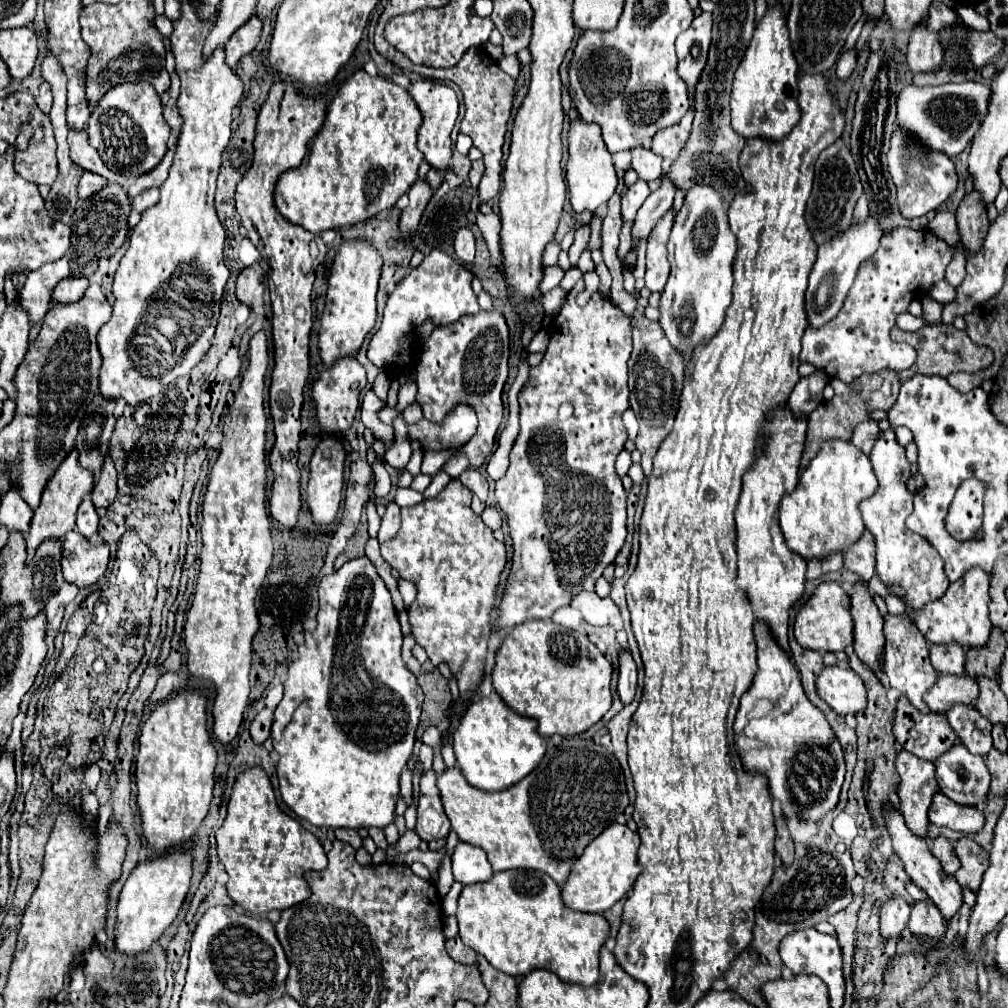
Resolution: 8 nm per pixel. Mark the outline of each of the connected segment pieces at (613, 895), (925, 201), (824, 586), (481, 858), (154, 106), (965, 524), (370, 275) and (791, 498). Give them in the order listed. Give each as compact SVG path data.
M610 824L602 836L596 836L590 846L586 846L584 854L572 866L568 880L562 884L562 900L568 908L578 912L592 912L602 914L612 908L620 898L624 898L640 874L636 852L640 848L640 836L632 832L624 824Z
M896 128L892 136L892 146L888 152L888 170L892 174L898 192L898 206L904 218L918 218L926 216L930 210L936 210L952 196L958 182L954 164L946 154L928 152L926 148L910 142L908 136L900 132L900 128Z
M822 582L814 594L800 606L794 620L794 636L800 646L824 652L840 652L852 644L852 616L850 598L838 582Z
M458 842L452 854L452 874L460 884L476 884L492 878L492 866L482 848L468 842Z
M126 82L114 86L92 108L88 126L88 142L94 146L104 164L124 176L140 176L160 164L166 154L170 126L162 116L158 92L146 82Z
M976 478L964 480L950 504L946 516L946 530L956 540L974 538L976 530L982 526L982 496L984 484Z
M354 238L346 240L332 264L326 292L326 308L320 318L320 356L326 366L332 366L338 358L350 356L360 350L364 338L374 328L376 322L376 292L382 274L382 256L366 240Z
M828 440L820 452L800 472L798 486L780 502L780 528L790 550L806 560L824 558L832 552L846 552L864 532L864 520L858 504L870 498L878 488L868 456L846 440Z

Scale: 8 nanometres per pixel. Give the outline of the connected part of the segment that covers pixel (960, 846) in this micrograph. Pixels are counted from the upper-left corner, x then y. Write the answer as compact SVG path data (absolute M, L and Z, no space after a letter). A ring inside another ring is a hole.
M966 836L954 844L954 850L962 862L962 866L954 874L954 878L958 880L960 886L978 890L982 874L988 868L988 852L980 844L976 844L972 838L966 838Z

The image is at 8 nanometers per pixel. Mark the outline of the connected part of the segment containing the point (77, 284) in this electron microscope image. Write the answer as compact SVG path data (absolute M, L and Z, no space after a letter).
M70 278L70 280L60 280L58 286L52 292L54 302L78 302L88 288L88 278Z

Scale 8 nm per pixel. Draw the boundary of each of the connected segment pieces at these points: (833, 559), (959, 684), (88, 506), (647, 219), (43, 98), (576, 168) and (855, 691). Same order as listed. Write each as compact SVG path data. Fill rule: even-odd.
M838 552L838 556L828 556L826 560L822 560L822 570L824 570L824 574L840 570L840 568L842 568L842 560L844 560L844 554L842 554L842 552Z
M938 676L934 688L926 692L926 704L932 712L946 712L954 702L976 704L978 684L970 676Z
M86 496L86 500L82 500L82 504L78 508L76 530L86 538L98 530L98 514L96 514L96 508L94 508L90 496Z
M662 176L662 186L656 192L652 192L642 204L642 208L638 210L634 230L632 230L634 238L648 238L654 224L670 210L672 200L674 200L674 190L676 190L674 184L670 184L670 180Z
M42 82L40 84L40 96L38 96L38 108L44 112L44 114L48 114L50 112L50 106L52 106L52 92L50 92L50 84L46 84L46 82Z
M580 118L572 120L568 140L570 140L570 150L568 150L570 158L566 162L566 184L568 184L568 196L570 196L572 210L576 214L584 210L594 212L610 200L610 196L614 194L618 186L618 176L614 170L612 156L604 146L598 124L588 124L588 122L582 122Z
M826 666L816 678L818 694L836 714L856 714L866 708L866 688L852 668Z

